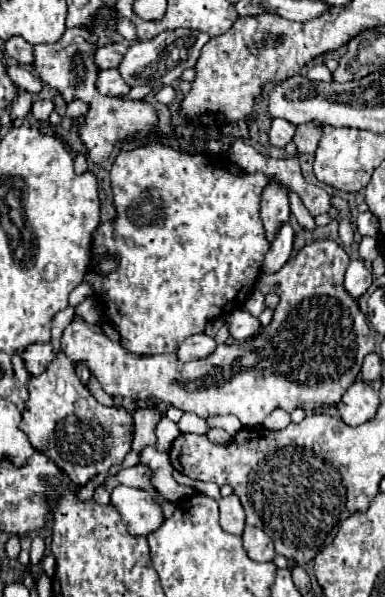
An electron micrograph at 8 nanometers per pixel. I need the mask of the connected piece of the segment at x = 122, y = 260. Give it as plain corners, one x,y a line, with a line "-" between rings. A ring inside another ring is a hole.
150,142
150,144
146,144
146,146
140,146
140,148
134,148
134,150
128,150
128,152
122,150
122,152
116,156
114,166
112,166
112,170
110,170
110,182
112,182
112,192
114,192
116,218
114,218
114,220
108,220
108,222
104,222
104,224
100,224
100,226
94,230
94,234
92,234
92,266
90,266
90,270
86,272
84,282
88,282
88,284
92,286
92,292
94,292
94,294
96,294
96,290
106,294
106,296
104,296
104,308
106,308
106,310
104,310
104,316
106,316
106,322
112,324
114,330
118,330
118,334
120,334
120,342
124,344
124,348
128,348
128,350
134,352
134,354
162,354
162,352
176,352
178,346
184,342
184,338
188,338
188,336
192,336
192,334
200,334
200,332
204,332
204,326
208,324
210,318
220,316
220,314
230,314
232,310
236,310
236,308
232,308
232,306
242,304
244,298
250,296
252,290
254,290
254,282
258,280
258,272
260,272
260,266
262,266
264,254
270,250
270,240
266,238
266,230
264,230
264,226
262,226
262,220
260,220
260,206
258,206
258,204
260,204
260,194
262,194
262,190
264,190
264,174
246,174
246,172
238,170
238,166
234,166
234,162
228,160
228,156
220,156
220,154
188,154
188,152
184,152
184,150
180,150
180,148
174,148
174,146
170,146
170,144
-
96,244
104,244
104,252
110,252
110,254
114,256
114,260
116,260
116,268
114,268
110,274
106,274
106,276
96,274

